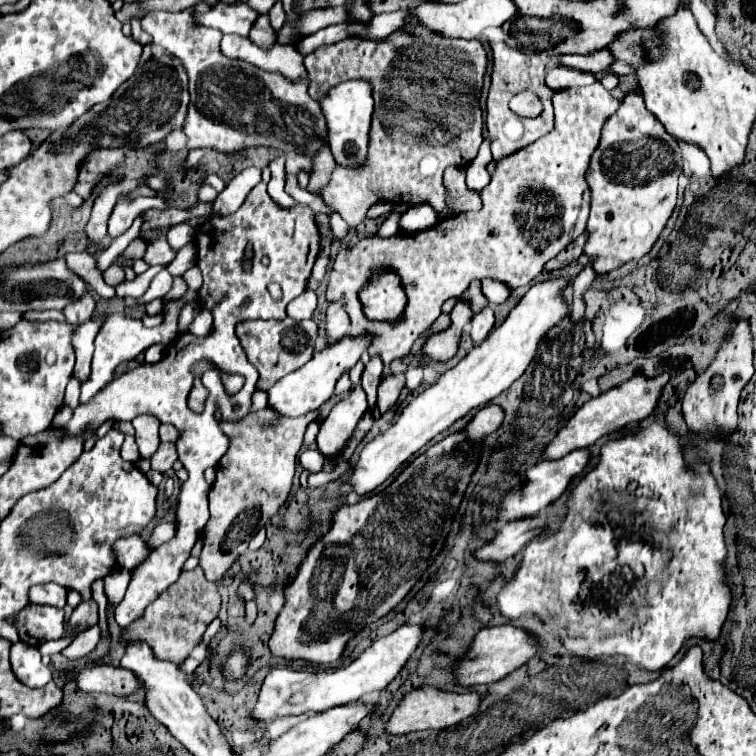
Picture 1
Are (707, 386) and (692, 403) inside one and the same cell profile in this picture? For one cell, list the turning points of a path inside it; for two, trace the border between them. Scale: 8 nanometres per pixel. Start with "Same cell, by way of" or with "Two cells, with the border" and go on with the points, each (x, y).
Same cell, by way of (694, 390)

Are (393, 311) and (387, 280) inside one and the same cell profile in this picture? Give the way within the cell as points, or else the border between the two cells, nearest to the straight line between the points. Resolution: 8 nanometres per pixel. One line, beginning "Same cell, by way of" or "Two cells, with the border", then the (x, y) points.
Same cell, by way of (391, 296)

